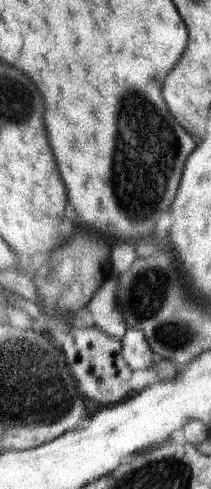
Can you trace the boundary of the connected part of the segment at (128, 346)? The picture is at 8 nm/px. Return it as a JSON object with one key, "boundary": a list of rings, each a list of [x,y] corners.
{"boundary":[[[128,328],[120,343],[125,364],[132,371],[147,370],[154,366],[151,347],[139,329]]]}

